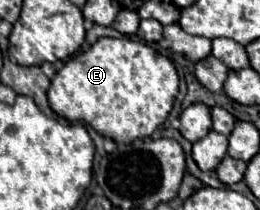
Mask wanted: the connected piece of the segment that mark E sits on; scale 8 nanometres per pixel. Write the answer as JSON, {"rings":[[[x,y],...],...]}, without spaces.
{"rings":[[[99,38],[89,50],[75,54],[65,62],[65,66],[53,76],[51,86],[47,90],[51,110],[71,122],[87,122],[101,136],[107,136],[115,142],[131,144],[137,138],[151,136],[167,118],[173,108],[173,100],[177,96],[179,76],[173,62],[151,46],[143,42],[135,42],[129,38]]]}

